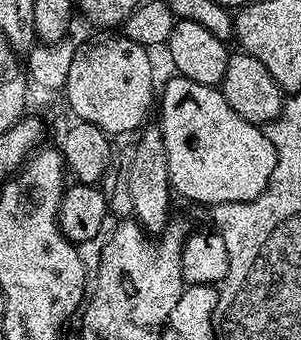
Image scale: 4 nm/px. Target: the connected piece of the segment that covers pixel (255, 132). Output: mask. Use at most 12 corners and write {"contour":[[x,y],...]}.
{"contour":[[160,87],[169,185],[215,208],[250,202],[275,148],[220,89]]}

